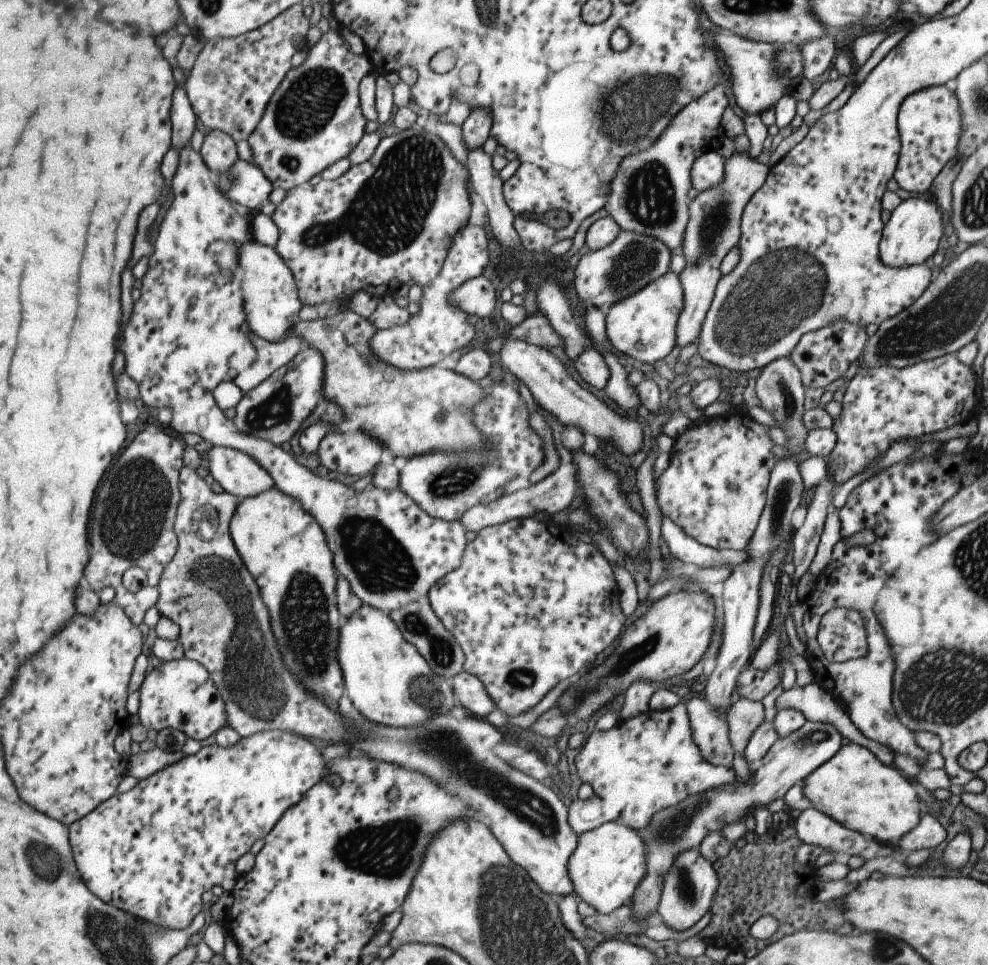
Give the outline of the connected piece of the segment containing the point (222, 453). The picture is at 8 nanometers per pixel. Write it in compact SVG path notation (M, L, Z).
M220 446L207 451L206 469L223 491L242 499L273 487L273 479L247 453Z

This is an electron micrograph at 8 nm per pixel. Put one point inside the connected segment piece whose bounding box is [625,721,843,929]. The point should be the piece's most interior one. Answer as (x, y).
(681, 827)

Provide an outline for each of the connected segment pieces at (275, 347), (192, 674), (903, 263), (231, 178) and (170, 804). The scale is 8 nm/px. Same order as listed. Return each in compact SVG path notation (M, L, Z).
M251 333L248 339L253 344L257 356L255 356L253 364L249 368L245 368L245 372L237 374L232 382L241 389L242 393L257 386L273 370L287 364L303 347L302 341L294 335L266 341Z
M185 656L177 660L163 661L144 676L137 690L138 721L148 730L175 728L194 741L205 740L215 734L221 727L229 727L224 711L224 702L219 691L204 666L187 659Z
M911 196L902 200L890 212L887 222L882 226L878 242L880 263L885 266L901 268L930 260L936 252L941 232L943 232L941 213L939 213L938 204L933 198L925 200L923 196Z
M239 157L227 170L212 177L218 191L227 200L247 208L250 214L259 211L260 204L267 201L272 189L257 166Z
M271 729L248 737L240 737L237 744L226 749L211 744L201 747L194 755L184 755L177 762L159 769L146 779L141 779L130 790L115 793L110 799L99 803L89 815L83 816L82 819L68 826L71 828L71 848L75 848L75 860L79 860L78 872L83 873L83 880L87 880L87 884L91 884L91 892L95 892L95 896L108 905L166 929L174 931L186 929L192 918L202 908L201 894L205 890L211 890L213 886L219 886L222 890L231 892L239 878L234 867L236 859L245 854L258 838L264 838L287 808L293 806L313 784L318 783L319 779L325 779L331 786L337 786L341 782L337 775L329 775L326 772L326 763L321 759L319 751L305 737Z

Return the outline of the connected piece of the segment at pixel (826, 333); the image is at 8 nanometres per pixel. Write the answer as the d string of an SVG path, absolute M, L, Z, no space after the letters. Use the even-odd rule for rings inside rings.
M835 321L819 330L802 334L787 357L799 371L803 386L825 388L827 384L837 380L849 368L851 362L857 360L866 338L865 329L858 325Z

